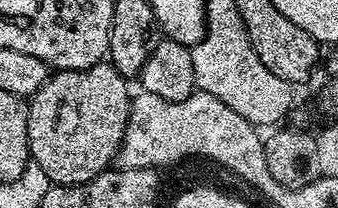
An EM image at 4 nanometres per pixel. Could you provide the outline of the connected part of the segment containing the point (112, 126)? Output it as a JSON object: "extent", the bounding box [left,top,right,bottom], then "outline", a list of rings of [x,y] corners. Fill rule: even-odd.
{"extent":[26,62,132,185],"outline":[[[103,62],[85,70],[55,71],[29,97],[26,113],[30,158],[44,170],[51,185],[86,184],[115,163],[114,155],[119,155],[126,138],[126,124],[130,121],[132,91],[126,84],[129,84],[127,77],[121,76],[113,64]]]}

